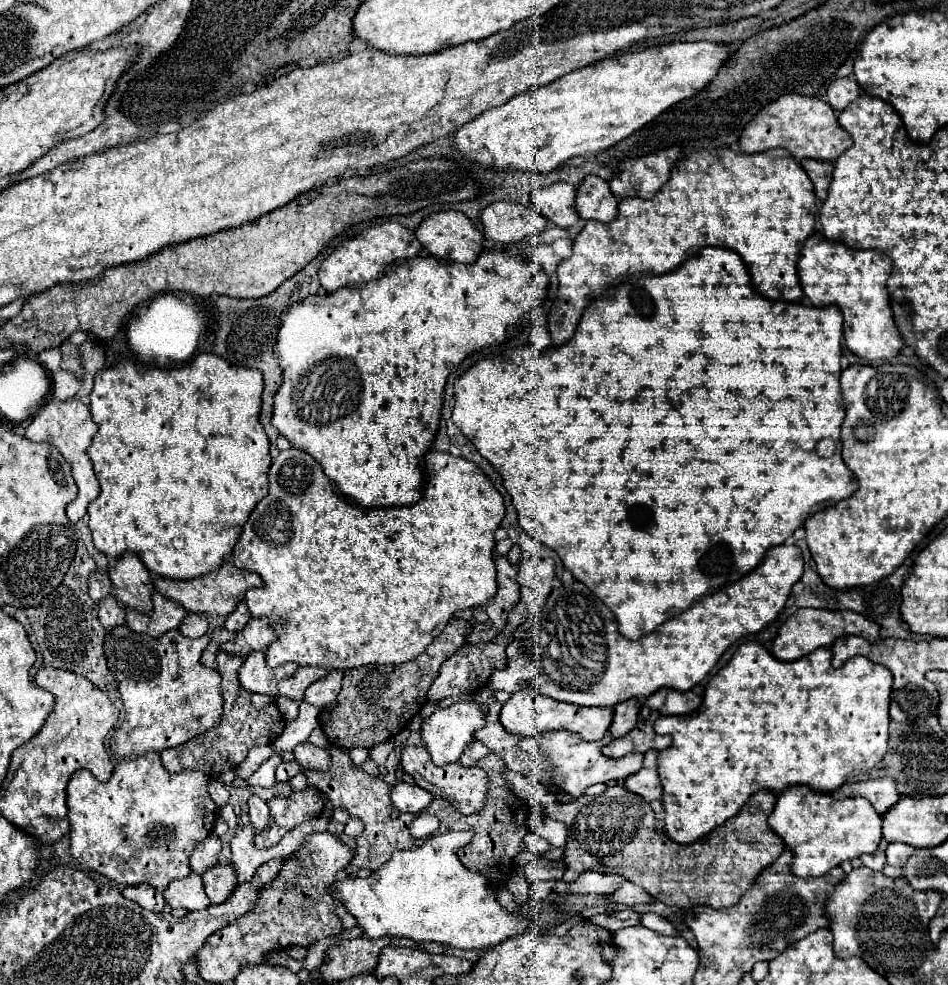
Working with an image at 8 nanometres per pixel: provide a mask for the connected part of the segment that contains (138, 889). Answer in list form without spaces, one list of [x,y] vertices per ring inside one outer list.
[[[133,885],[133,887],[125,887],[123,889],[123,897],[141,905],[143,909],[147,911],[153,911],[153,913],[161,913],[163,907],[165,907],[165,899],[163,895],[151,887],[151,885]]]

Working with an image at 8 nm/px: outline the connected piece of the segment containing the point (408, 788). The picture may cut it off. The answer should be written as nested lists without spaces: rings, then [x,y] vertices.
[[[397,783],[391,789],[391,799],[401,813],[421,813],[435,799],[431,793],[423,791],[419,785]]]

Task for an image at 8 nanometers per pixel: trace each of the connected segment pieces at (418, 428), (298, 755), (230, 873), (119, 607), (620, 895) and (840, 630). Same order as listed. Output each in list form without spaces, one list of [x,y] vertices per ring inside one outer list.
[[[483,249],[483,253],[469,265],[437,259],[437,257],[413,257],[413,259],[398,260],[387,265],[381,279],[371,281],[363,287],[347,287],[339,289],[331,295],[315,295],[307,297],[285,311],[281,317],[281,329],[277,333],[275,343],[275,357],[283,369],[283,385],[275,395],[275,411],[273,411],[273,425],[285,435],[297,449],[309,453],[317,463],[321,463],[325,475],[337,485],[337,489],[353,497],[361,507],[403,507],[417,503],[421,499],[421,485],[423,485],[423,455],[433,445],[435,433],[441,421],[441,407],[443,407],[443,389],[447,383],[449,373],[471,353],[499,345],[511,339],[517,331],[521,317],[537,305],[539,295],[547,291],[547,273],[543,267],[523,255],[511,255],[505,249]]]
[[[309,741],[299,743],[299,745],[293,749],[293,755],[295,755],[295,761],[297,761],[301,767],[305,767],[305,769],[315,769],[315,771],[321,769],[321,771],[325,771],[325,769],[329,767],[329,763],[331,763],[329,753],[327,753],[325,749],[321,749],[321,747],[311,745]]]
[[[233,863],[209,867],[201,877],[211,903],[223,903],[231,895],[231,891],[237,887],[237,873]]]
[[[105,597],[99,601],[99,623],[103,627],[115,627],[125,623],[125,605],[115,597]]]
[[[629,881],[623,883],[621,887],[617,887],[609,895],[609,899],[613,903],[617,903],[617,905],[629,905],[629,907],[633,907],[633,905],[647,905],[647,903],[653,901],[653,897],[647,895],[647,891],[643,891],[639,885],[633,885]]]
[[[799,609],[781,625],[781,629],[773,641],[773,647],[771,647],[771,655],[775,655],[775,659],[779,659],[779,661],[795,661],[795,659],[809,655],[811,651],[815,651],[819,647],[829,647],[835,641],[835,637],[841,637],[841,635],[871,635],[871,641],[877,641],[879,629],[881,627],[877,623],[867,621],[863,615],[853,613],[853,611]]]

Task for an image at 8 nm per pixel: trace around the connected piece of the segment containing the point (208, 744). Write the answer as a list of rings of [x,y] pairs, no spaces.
[[[217,653],[217,671],[221,673],[221,695],[225,697],[223,705],[223,717],[219,725],[205,731],[203,735],[197,735],[195,739],[161,751],[161,763],[169,773],[179,773],[181,769],[199,769],[205,775],[213,777],[227,769],[235,769],[245,757],[251,747],[257,745],[269,745],[279,731],[285,727],[285,719],[281,717],[273,697],[269,695],[257,695],[241,689],[237,681],[237,671],[243,659],[239,655],[229,653]]]

